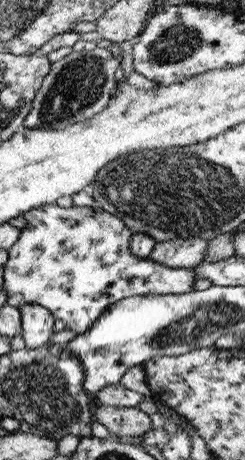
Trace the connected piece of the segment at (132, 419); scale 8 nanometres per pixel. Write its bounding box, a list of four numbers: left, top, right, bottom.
[91,401,151,437]

